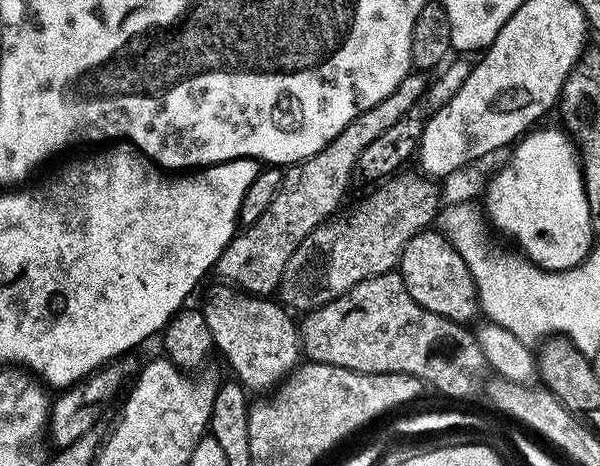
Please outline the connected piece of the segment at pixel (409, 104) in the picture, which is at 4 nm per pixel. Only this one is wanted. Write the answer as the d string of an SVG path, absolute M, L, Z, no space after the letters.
M404 82L388 94L388 98L380 98L376 106L356 114L324 150L312 154L306 160L291 164L282 173L280 190L276 190L276 198L272 198L268 210L248 226L239 231L228 242L226 249L220 254L216 265L219 281L233 286L249 295L269 297L277 293L278 283L282 280L284 266L288 266L288 258L296 254L296 246L304 242L321 224L339 211L342 199L346 196L346 187L354 176L356 158L364 154L364 150L380 138L394 123L400 122L415 107L410 97L409 83Z

